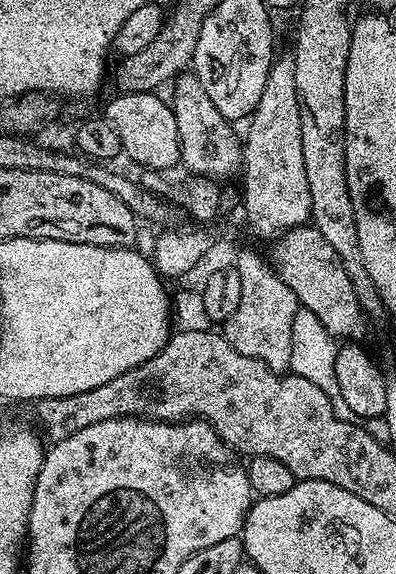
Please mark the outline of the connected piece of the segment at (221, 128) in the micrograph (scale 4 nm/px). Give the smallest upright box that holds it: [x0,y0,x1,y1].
[172,69,242,181]

